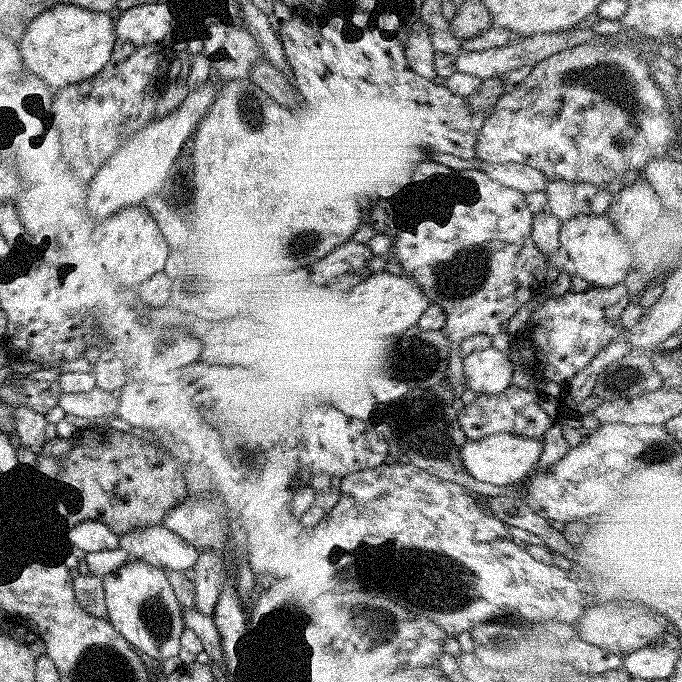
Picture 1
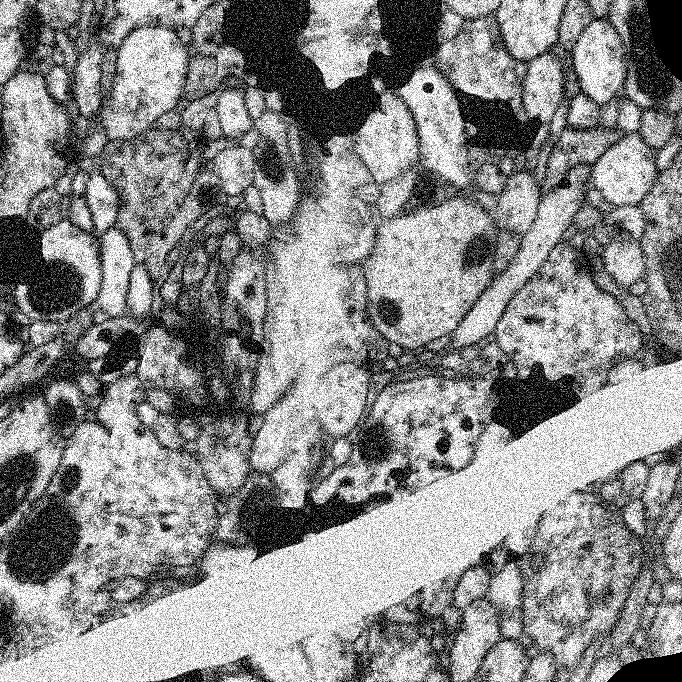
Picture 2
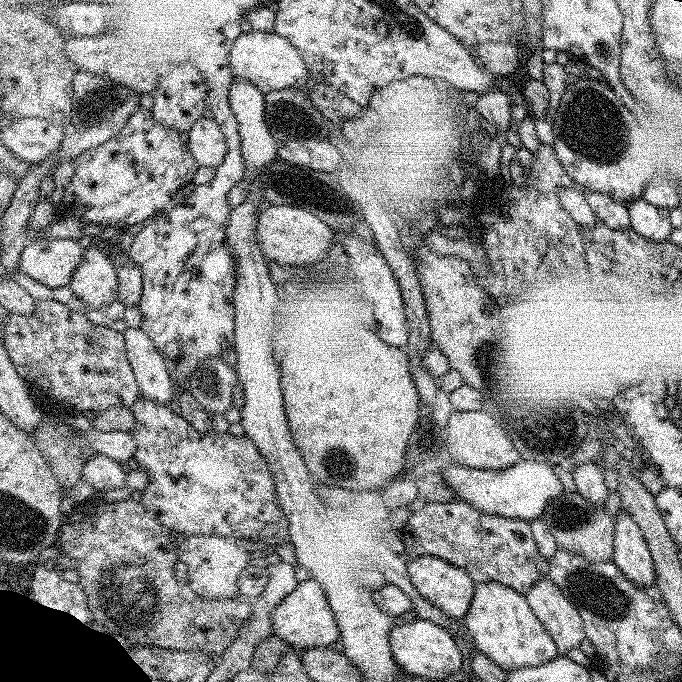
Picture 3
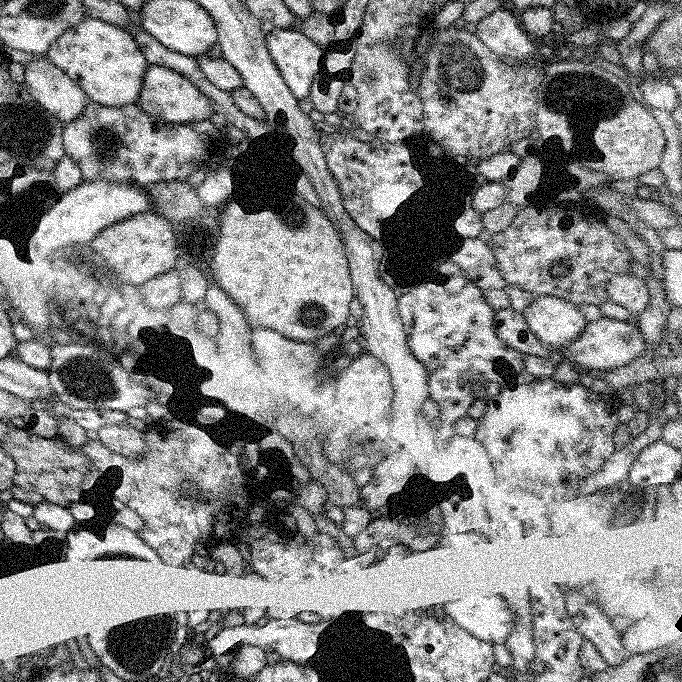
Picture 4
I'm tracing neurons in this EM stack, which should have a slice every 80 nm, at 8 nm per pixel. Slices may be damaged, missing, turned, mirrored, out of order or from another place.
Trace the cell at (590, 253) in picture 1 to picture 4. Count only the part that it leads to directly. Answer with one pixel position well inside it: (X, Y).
(554, 320)

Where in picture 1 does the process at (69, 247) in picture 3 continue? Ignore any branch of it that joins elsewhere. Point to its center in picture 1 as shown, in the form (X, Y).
(632, 214)

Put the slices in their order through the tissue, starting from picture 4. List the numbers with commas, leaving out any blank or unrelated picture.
4, 3, 2, 1

